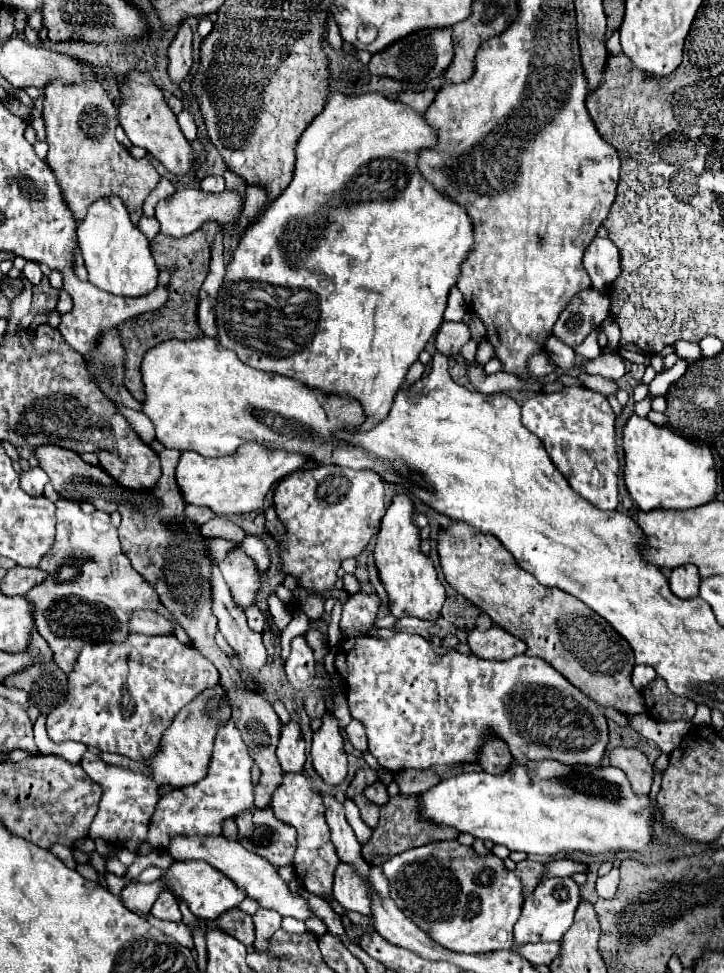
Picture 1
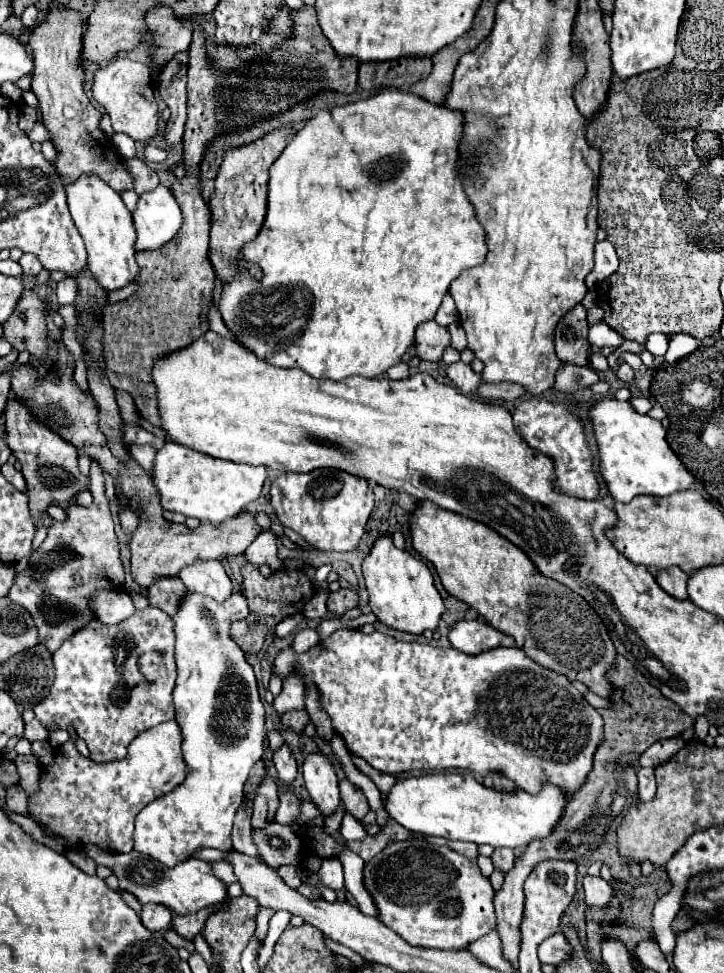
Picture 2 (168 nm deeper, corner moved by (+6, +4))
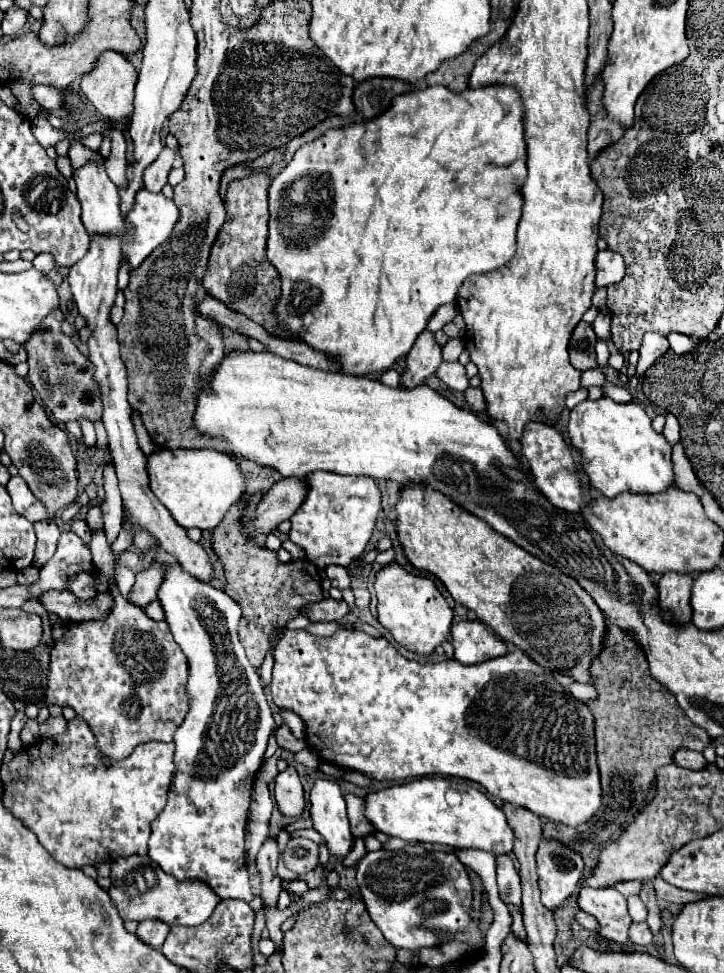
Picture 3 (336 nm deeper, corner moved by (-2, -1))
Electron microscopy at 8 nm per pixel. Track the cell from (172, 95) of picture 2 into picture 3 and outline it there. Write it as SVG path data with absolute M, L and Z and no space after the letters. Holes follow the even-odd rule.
M164 147L162 155L144 169L144 177L142 179L144 179L144 187L148 191L154 191L154 193L162 191L162 187L168 181L168 173L170 173L172 163L174 163L178 153L180 153L180 147Z

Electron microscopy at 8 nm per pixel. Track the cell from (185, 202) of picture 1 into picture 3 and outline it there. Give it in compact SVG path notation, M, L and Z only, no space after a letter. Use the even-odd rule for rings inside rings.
M146 189L138 191L136 195L136 203L130 209L130 213L126 215L128 223L134 225L134 237L130 241L126 241L126 247L122 247L124 255L128 257L128 263L132 269L136 269L156 247L160 247L162 243L166 243L174 231L174 225L180 219L180 211L176 207L176 203L168 197L164 197L162 193L150 193Z

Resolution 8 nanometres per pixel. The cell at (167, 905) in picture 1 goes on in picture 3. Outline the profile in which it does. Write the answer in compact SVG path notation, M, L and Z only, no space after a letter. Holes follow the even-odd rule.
M144 919L140 925L138 925L138 931L136 935L144 941L144 943L150 943L154 949L160 949L162 943L166 941L168 937L168 931L170 931L170 925L160 921L160 919Z

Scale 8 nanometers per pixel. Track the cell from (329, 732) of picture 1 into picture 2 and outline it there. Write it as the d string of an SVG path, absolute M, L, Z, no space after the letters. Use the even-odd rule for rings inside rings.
M310 754L304 762L304 784L320 816L330 816L340 806L338 778L334 766L320 754Z

